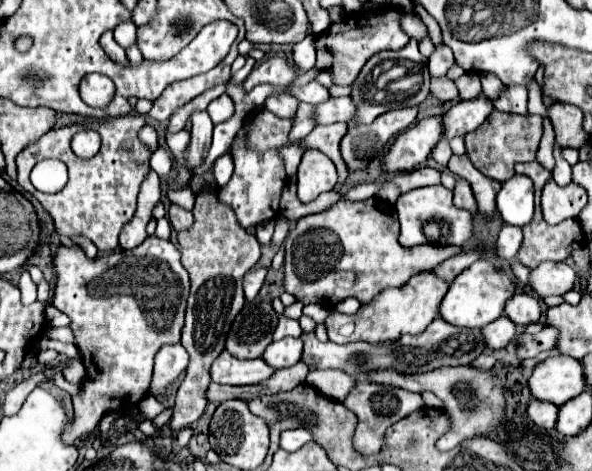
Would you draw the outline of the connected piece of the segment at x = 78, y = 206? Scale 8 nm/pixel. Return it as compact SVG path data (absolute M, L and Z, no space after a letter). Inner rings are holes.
M130 113L124 117L114 117L106 121L90 121L84 125L70 125L62 129L52 129L44 137L40 137L34 145L26 147L18 159L18 185L32 193L40 205L52 215L56 229L70 237L74 233L80 233L88 237L100 253L112 253L118 249L118 233L120 229L134 217L136 213L136 197L140 191L140 183L144 181L146 173L150 171L150 149L144 147L138 139L140 127L144 127L146 121L142 115ZM92 129L100 133L102 147L92 159L80 159L70 149L70 141L78 131ZM42 159L60 159L68 167L68 183L58 193L42 193L34 189L28 175L30 169L42 161Z

